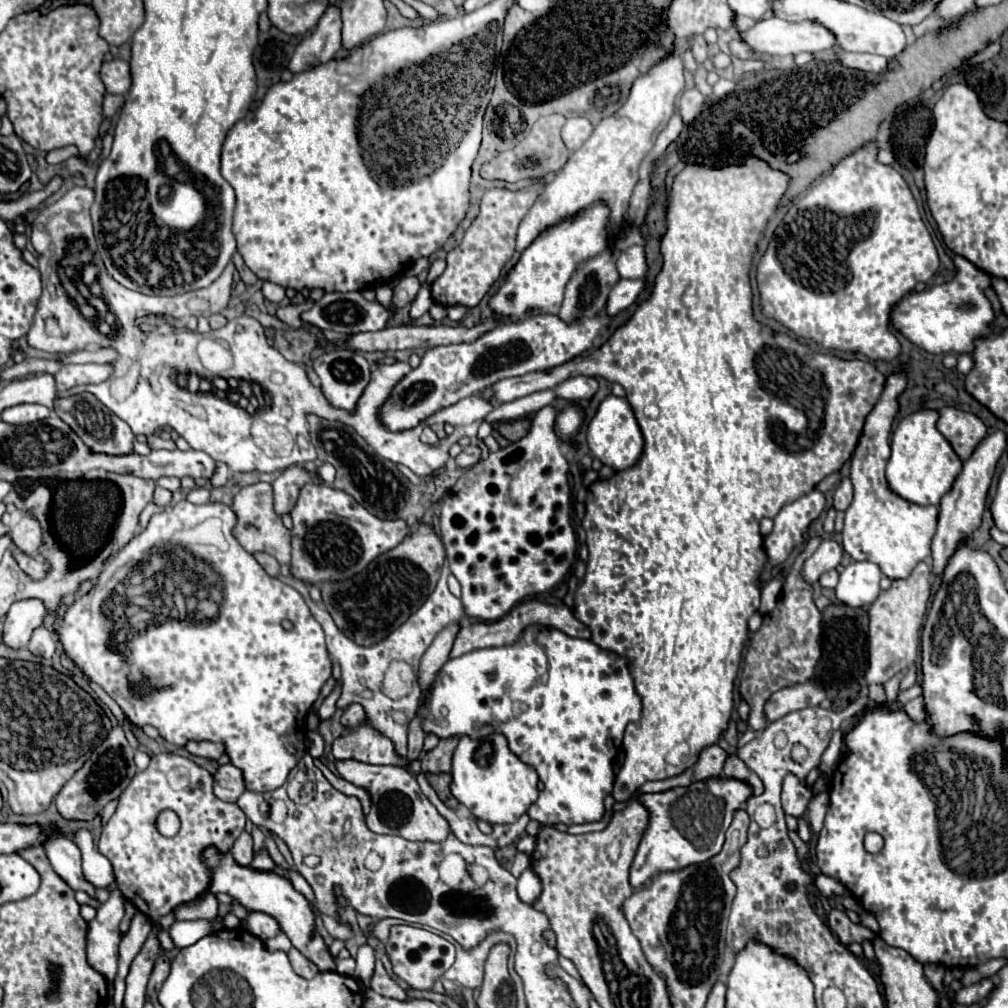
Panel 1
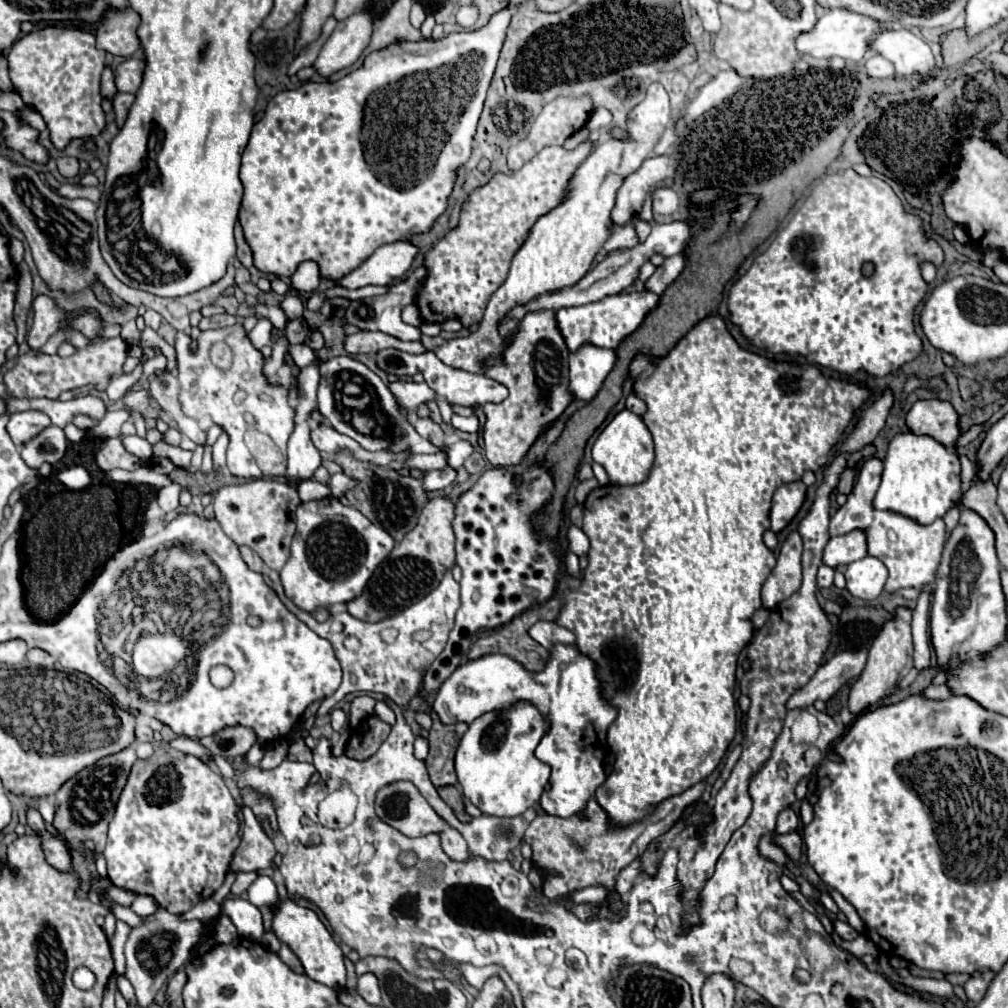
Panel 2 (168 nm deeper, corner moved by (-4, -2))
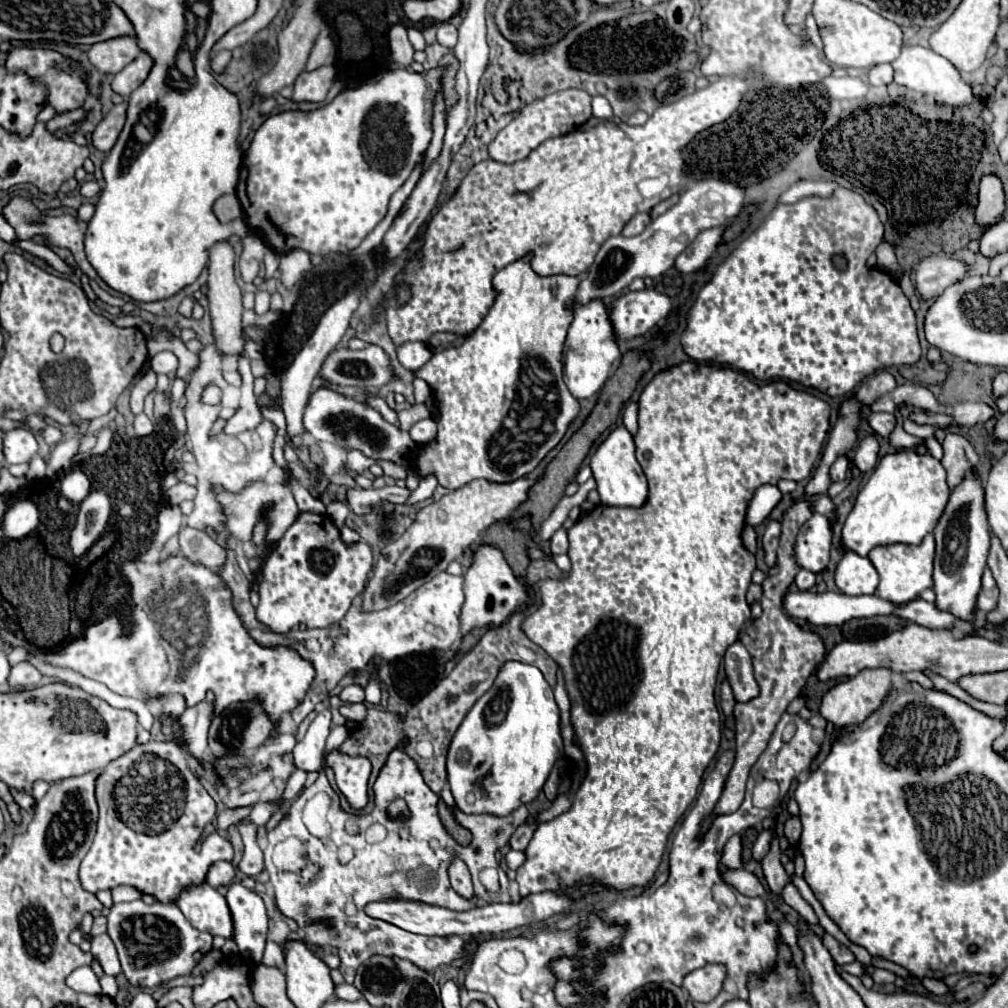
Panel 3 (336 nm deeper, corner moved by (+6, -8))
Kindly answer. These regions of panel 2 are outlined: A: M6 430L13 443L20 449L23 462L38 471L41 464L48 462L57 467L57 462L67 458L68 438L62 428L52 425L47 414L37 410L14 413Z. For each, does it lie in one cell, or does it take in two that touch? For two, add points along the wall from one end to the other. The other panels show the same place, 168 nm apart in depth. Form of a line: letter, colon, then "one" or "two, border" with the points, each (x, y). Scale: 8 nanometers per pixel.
A: two, border (51, 425), (45, 427), (20, 449)

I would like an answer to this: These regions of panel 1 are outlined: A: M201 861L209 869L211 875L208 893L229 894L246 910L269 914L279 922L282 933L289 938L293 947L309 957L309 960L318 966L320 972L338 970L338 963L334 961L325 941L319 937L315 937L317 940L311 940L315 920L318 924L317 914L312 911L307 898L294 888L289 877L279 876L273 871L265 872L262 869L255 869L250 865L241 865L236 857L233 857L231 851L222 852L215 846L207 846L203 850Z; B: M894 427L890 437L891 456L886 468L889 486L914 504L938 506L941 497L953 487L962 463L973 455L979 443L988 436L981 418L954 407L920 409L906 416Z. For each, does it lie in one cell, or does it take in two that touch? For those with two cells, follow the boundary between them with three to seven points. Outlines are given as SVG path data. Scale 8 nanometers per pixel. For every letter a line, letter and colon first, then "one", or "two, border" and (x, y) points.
A: one
B: two, border (938, 410), (936, 428), (948, 441), (961, 463)

